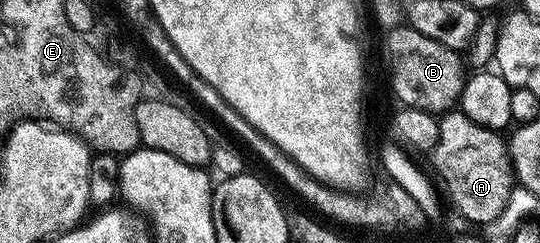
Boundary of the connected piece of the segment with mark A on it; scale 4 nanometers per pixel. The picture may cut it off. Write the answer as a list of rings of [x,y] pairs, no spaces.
[[[449,111],[439,120],[439,143],[435,143],[431,154],[433,169],[441,176],[449,201],[469,221],[477,225],[489,225],[509,207],[509,196],[515,191],[513,165],[509,162],[509,149],[504,136],[496,129],[479,127],[472,119],[460,111]]]

